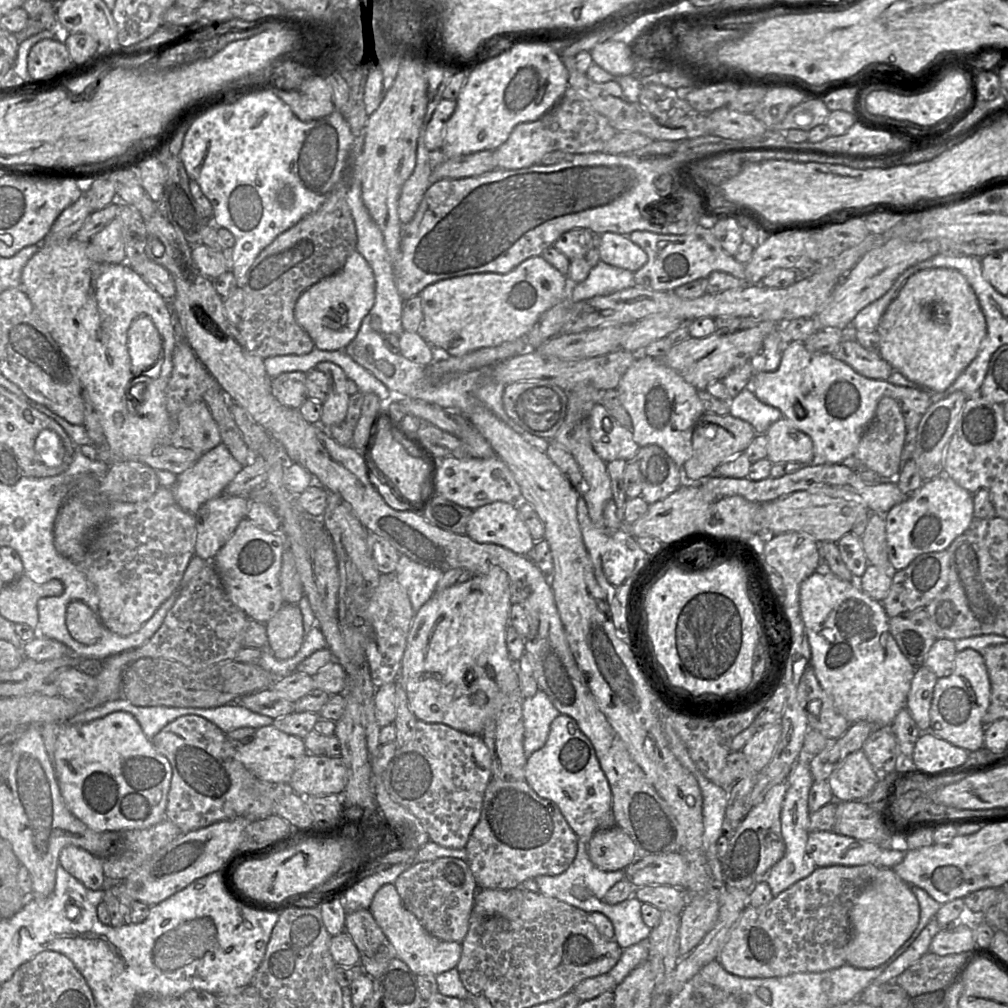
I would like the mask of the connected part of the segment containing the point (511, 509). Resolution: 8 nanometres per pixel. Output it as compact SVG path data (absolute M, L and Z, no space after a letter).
M501 501L475 509L468 521L466 535L477 543L496 544L525 556L535 545L518 504Z

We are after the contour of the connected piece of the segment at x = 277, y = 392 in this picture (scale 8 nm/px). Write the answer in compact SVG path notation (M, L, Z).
M300 371L281 373L271 378L271 390L281 404L298 409L308 398L306 373Z

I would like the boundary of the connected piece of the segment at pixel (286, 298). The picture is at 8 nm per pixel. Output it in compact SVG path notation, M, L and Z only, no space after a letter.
M345 174L318 210L278 235L261 251L247 271L242 287L244 308L241 321L236 328L240 336L240 344L250 354L265 359L278 355L303 355L314 349L312 339L296 322L294 307L299 296L306 289L338 272L344 266L347 257L356 251L357 236L351 211L346 202L347 191L347 174Z

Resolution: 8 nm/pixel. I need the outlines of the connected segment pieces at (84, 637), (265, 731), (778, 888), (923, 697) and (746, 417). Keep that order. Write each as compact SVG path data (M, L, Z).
M72 601L68 605L66 625L71 636L84 645L98 643L104 628L99 617L82 601Z
M273 725L256 729L253 739L236 748L237 758L258 779L286 785L297 764L308 753L302 739L281 732Z
M799 757L786 780L788 788L780 814L781 834L785 843L785 854L771 867L764 877L774 897L799 880L808 877L817 868L814 860L808 855L806 848L810 815L808 810L808 794L813 781L810 772L810 757Z
M926 666L916 668L906 699L906 708L921 732L930 727L930 706L938 678Z
M751 386L744 388L736 397L730 399L729 406L729 415L751 424L757 435L765 434L772 424L783 417L777 408L759 401Z

